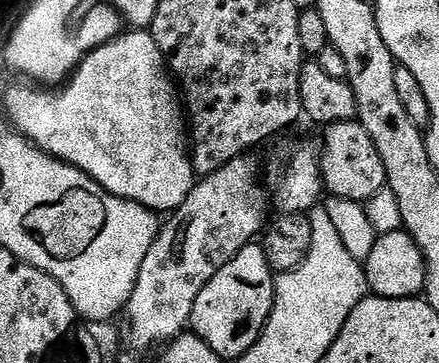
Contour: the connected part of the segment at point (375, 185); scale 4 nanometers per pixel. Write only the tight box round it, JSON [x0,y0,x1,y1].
[319,121,387,204]

